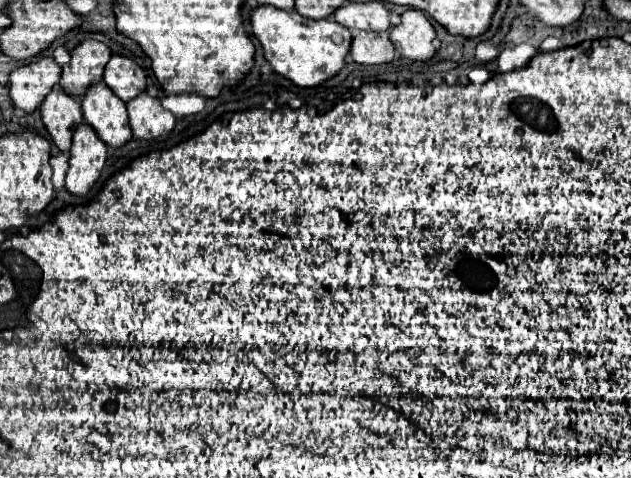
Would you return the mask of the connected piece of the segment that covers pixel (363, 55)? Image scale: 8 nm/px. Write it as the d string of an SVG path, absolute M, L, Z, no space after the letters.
M360 31L352 39L350 55L360 65L382 65L382 63L392 63L394 47L386 31L384 33Z

